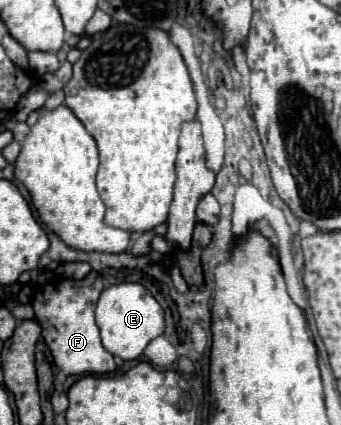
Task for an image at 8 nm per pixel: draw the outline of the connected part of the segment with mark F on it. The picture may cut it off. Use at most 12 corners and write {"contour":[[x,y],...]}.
{"contour":[[103,277],[63,279],[32,307],[57,369],[105,375],[95,305]]}

